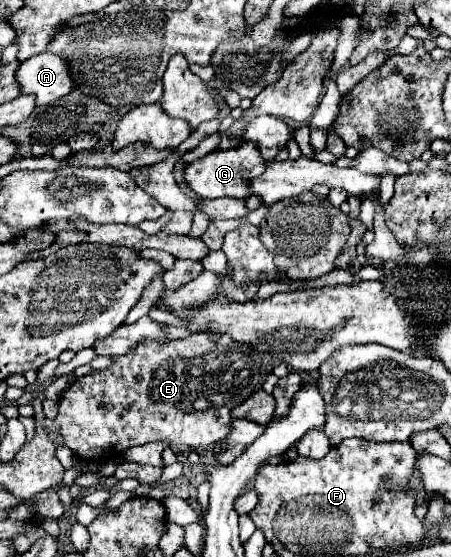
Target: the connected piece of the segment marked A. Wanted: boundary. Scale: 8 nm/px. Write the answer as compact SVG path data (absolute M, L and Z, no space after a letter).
M48 51L20 63L16 69L16 81L22 95L36 97L36 105L50 105L68 95L74 87L66 61Z

